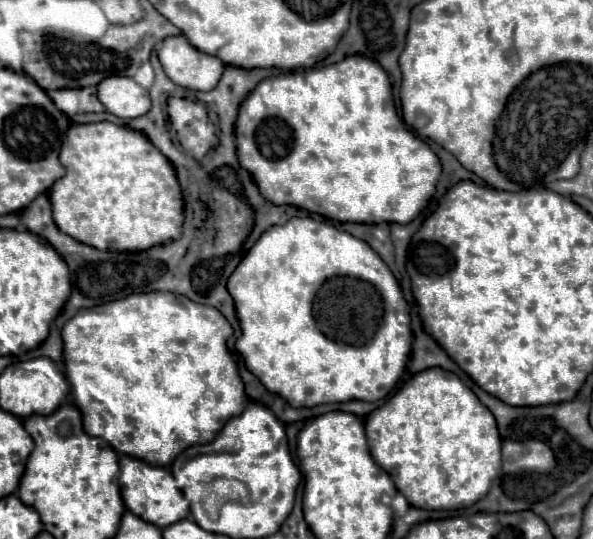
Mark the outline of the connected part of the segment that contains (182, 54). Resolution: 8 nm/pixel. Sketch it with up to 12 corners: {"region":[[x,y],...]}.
{"region":[[167,36],[157,52],[167,76],[211,90],[225,64]]}

